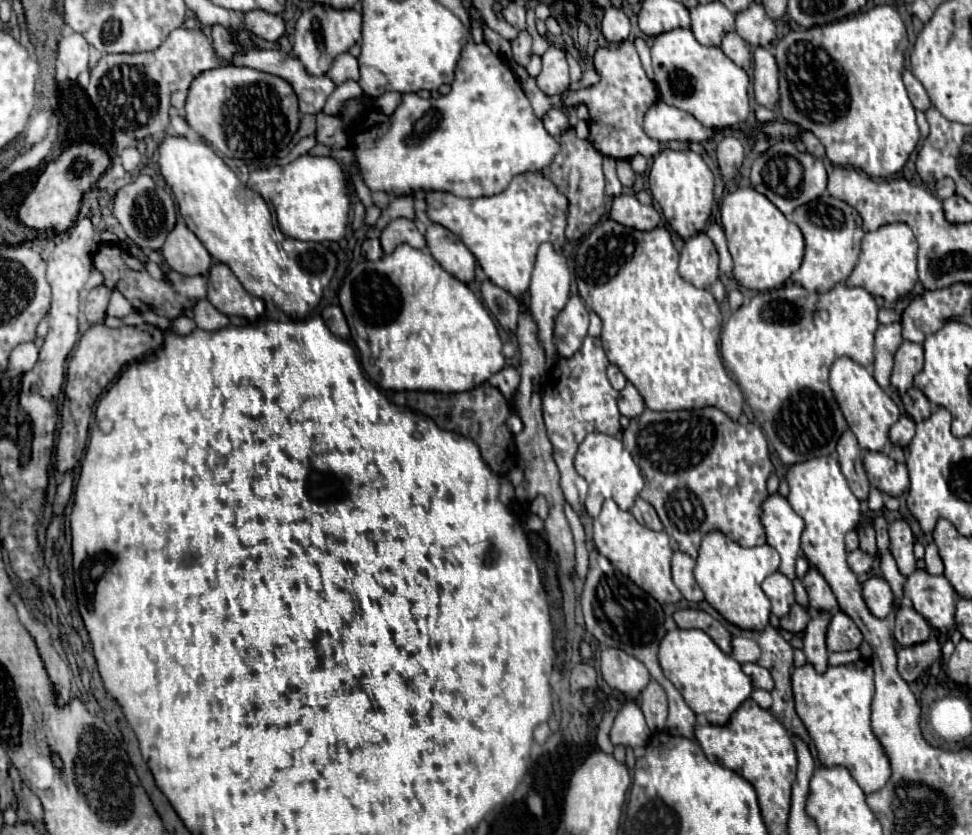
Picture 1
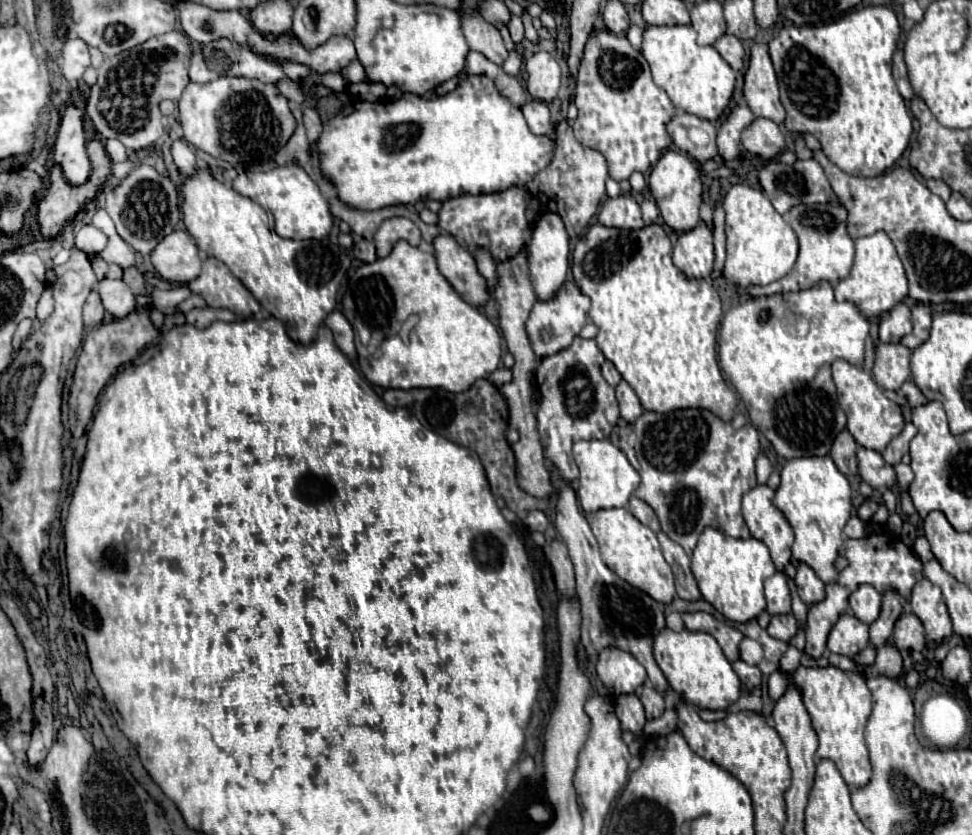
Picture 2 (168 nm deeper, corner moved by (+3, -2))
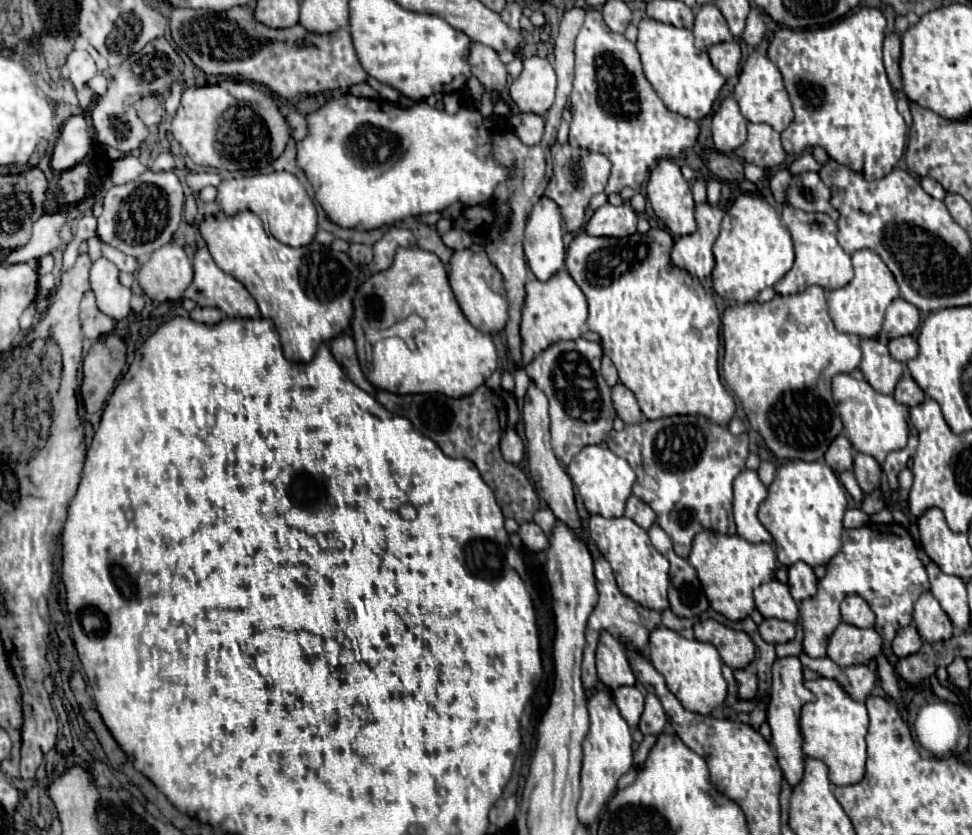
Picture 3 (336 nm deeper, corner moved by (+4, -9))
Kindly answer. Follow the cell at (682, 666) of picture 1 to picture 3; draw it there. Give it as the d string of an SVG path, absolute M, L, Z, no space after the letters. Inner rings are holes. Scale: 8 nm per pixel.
M655 628L649 634L647 656L659 674L663 674L667 688L679 698L679 702L697 714L711 714L713 708L725 702L727 682L721 674L721 656L715 646L699 640L687 640L679 632L669 628Z

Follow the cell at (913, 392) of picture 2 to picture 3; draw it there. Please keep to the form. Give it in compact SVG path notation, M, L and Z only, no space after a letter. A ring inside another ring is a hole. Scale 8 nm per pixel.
M905 370L901 380L897 382L897 400L909 408L921 404L925 400L925 394L923 390L917 386L917 382L913 382L911 374Z

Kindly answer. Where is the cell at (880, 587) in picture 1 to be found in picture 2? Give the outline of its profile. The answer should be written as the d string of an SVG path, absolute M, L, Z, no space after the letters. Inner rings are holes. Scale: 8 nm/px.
M860 585L850 595L852 613L866 625L870 625L878 619L880 607L882 607L882 595L872 585Z

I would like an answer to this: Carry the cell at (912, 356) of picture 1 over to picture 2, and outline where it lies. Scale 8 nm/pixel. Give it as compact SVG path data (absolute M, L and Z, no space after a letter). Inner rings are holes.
M902 343L878 345L876 361L872 369L876 383L884 389L898 391L902 383L912 375L910 359L912 359L912 351Z

